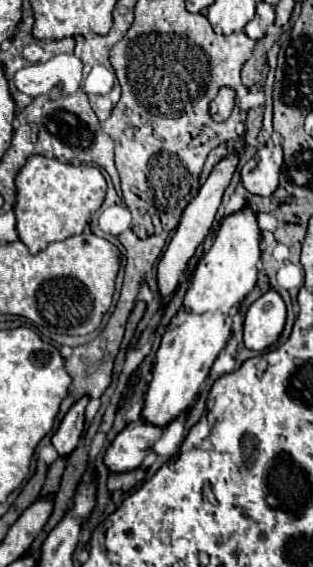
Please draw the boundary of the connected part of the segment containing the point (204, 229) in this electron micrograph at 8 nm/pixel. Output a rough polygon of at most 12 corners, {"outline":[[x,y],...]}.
{"outline":[[240,152],[212,168],[158,264],[166,304],[206,238]]}

